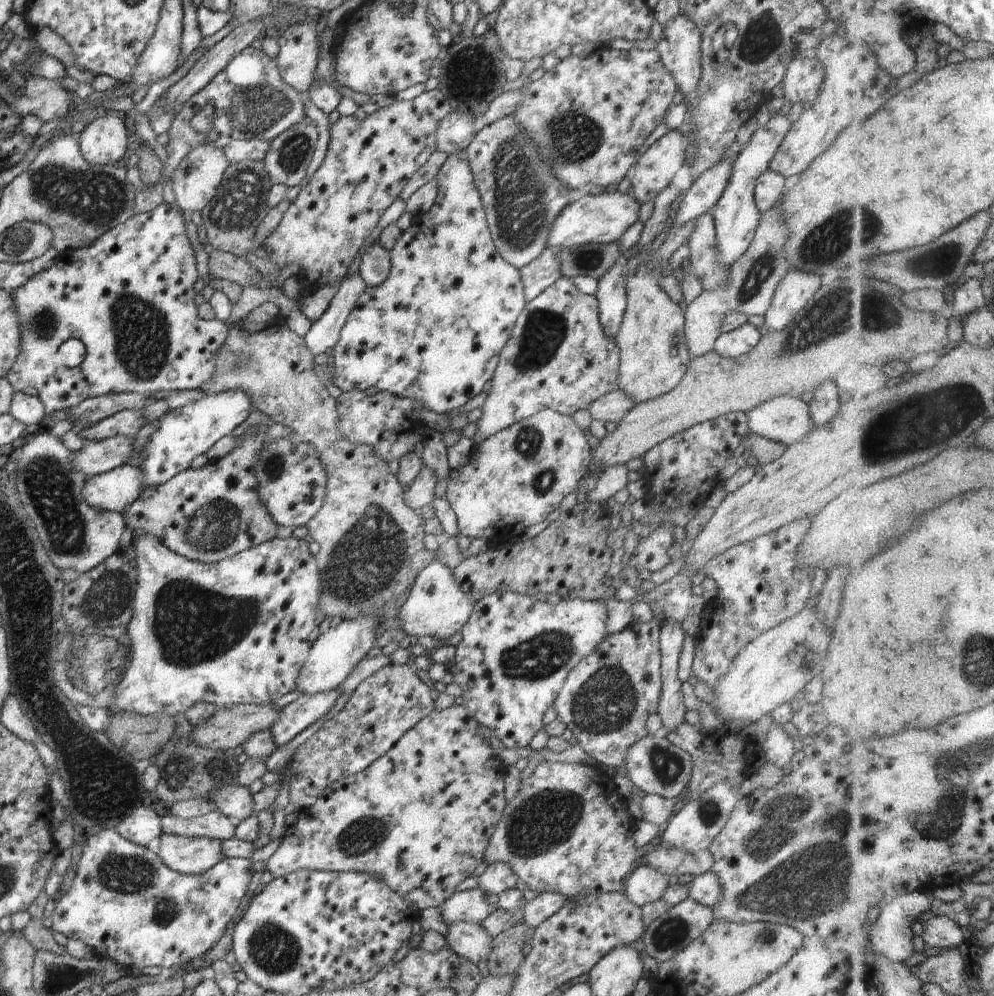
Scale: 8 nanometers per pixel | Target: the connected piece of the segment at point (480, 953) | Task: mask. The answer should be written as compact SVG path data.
M456 923L447 928L447 946L457 955L473 963L486 960L493 938L479 923Z

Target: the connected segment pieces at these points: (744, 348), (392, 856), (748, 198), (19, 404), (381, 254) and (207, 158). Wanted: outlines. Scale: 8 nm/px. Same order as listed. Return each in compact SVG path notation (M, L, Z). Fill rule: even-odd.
M746 322L727 333L720 333L714 351L724 358L740 358L750 352L761 339L759 328Z
M463 704L452 705L440 712L436 709L431 710L430 714L420 720L414 728L406 731L406 734L399 738L398 742L395 742L394 746L386 751L386 754L380 756L368 768L330 783L330 786L322 791L316 804L298 813L297 824L286 828L287 834L284 836L284 841L280 843L276 851L267 855L266 868L272 872L274 879L300 869L364 872L384 881L415 912L421 913L425 908L438 908L447 898L450 898L450 895L456 892L456 887L460 882L472 876L476 866L484 860L490 837L494 834L496 825L502 818L503 810L508 803L504 799L504 778L507 774L507 765L498 756L498 752L492 749L488 740L483 737L483 733L484 728L474 720L474 717Z
M777 113L771 116L766 124L759 125L752 138L741 148L736 160L732 162L733 167L728 184L718 202L710 210L715 224L719 261L728 270L745 253L754 238L761 219L761 212L757 209L754 194L757 178L769 169L770 161L785 134L790 130L791 124L786 115Z
M23 392L14 393L9 413L18 422L26 425L27 431L43 427L47 420L42 401Z
M376 242L362 257L359 274L368 287L379 287L387 278L391 267L389 252Z
M209 143L193 148L171 174L171 185L176 197L177 208L189 215L193 212L201 212L204 207L210 206L216 197L218 186L222 182L221 178L226 173L229 163L222 149L217 149Z

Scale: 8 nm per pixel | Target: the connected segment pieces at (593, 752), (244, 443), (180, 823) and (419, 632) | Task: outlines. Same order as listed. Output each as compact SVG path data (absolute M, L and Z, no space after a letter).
M654 619L649 623L633 620L624 630L606 635L596 650L568 673L564 686L554 701L557 718L566 724L584 752L596 758L599 766L616 767L623 771L628 749L648 735L645 722L650 715L657 714L661 695L660 629L661 626Z
M264 426L259 427L250 427L248 428L244 434L240 436L240 443L238 443L234 449L225 455L222 458L215 460L208 460L208 462L201 467L192 468L183 470L178 474L175 474L168 482L165 482L161 485L156 485L154 487L146 486L144 490L138 495L138 498L124 510L123 517L127 526L132 528L134 535L136 533L141 534L151 534L156 538L159 538L161 543L169 548L171 551L174 551L176 554L183 556L184 558L190 559L191 561L200 561L203 563L213 563L218 562L226 557L231 557L232 555L238 554L239 552L248 550L249 548L261 545L262 543L268 542L277 536L277 528L279 527L270 516L270 513L267 511L266 505L263 504L261 498L259 497L257 486L258 481L255 475L255 466L257 465L257 460L259 454L262 452L262 449L267 444L267 440L270 440L270 436L268 437L265 433Z
M218 809L201 817L183 819L172 814L160 817L164 835L179 837L208 837L228 840L235 837L236 822Z
M434 559L415 578L415 584L406 602L399 610L398 620L406 634L412 636L436 636L443 643L452 634L460 632L468 622L476 601L463 591L455 581L451 568Z

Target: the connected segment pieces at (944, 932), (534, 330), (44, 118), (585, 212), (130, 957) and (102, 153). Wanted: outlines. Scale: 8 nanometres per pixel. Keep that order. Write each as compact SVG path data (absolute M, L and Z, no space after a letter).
M946 915L928 916L923 937L928 946L940 947L943 950L956 949L966 942L962 926Z
M560 277L554 284L548 286L548 288L543 290L538 296L535 296L532 300L525 303L525 307L518 315L514 328L510 333L510 338L506 341L504 348L501 350L498 364L496 365L493 377L491 378L492 386L490 386L490 392L487 394L485 403L481 407L483 414L477 421L478 438L484 440L544 409L553 410L561 415L572 416L574 412L588 408L589 404L594 402L597 398L619 388L619 364L619 348L617 347L615 339L607 337L601 327L599 321L599 304L596 297L594 295L585 295L582 291L579 291L577 286L568 277Z
M25 77L24 91L18 100L10 96L8 102L22 118L28 115L38 117L42 123L64 116L71 103L72 91L63 87L58 80L40 77Z
M620 190L603 192L599 195L584 195L570 203L555 218L547 238L547 248L551 250L569 249L571 246L610 244L619 242L619 238L633 225L639 216L640 203L631 193Z
M115 828L102 830L91 836L86 842L82 850L80 862L78 862L73 884L66 894L63 894L61 898L52 902L50 908L53 912L50 912L48 915L47 923L55 932L62 932L68 938L84 942L88 946L88 951L94 948L95 955L113 960L126 969L130 967L142 969L145 966L164 966L164 968L180 967L195 958L204 957L211 948L214 948L214 945L220 938L222 938L226 927L228 927L230 920L232 920L232 916L236 914L236 910L240 906L240 900L244 898L246 890L250 889L248 885L250 884L250 880L252 880L252 874L254 872L252 866L251 859L223 858L218 864L215 864L210 870L202 874L185 875L167 867L160 860L156 850L152 850L150 847L141 847L140 845L127 841L125 838L122 838L121 834L118 834Z
M99 113L79 136L82 158L95 167L121 165L130 131L126 130L123 119Z

